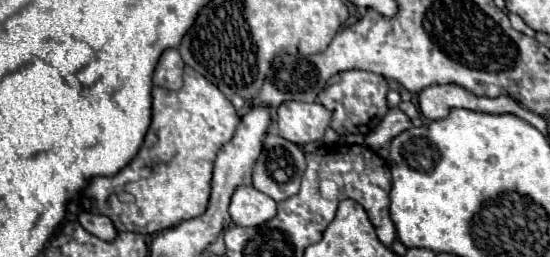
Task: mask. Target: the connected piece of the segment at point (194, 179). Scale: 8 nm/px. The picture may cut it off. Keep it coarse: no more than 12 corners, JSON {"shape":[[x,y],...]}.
{"shape":[[200,72],[152,88],[136,158],[82,202],[154,234],[208,206],[236,108]]}

